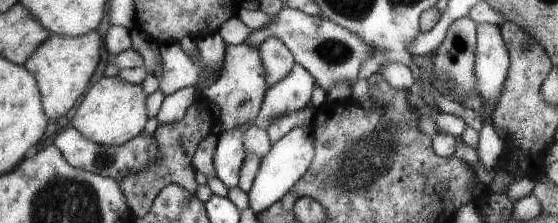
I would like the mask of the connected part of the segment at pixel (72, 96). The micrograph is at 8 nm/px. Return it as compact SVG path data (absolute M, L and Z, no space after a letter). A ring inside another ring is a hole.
M95 31L74 38L52 34L39 49L36 49L31 59L28 59L24 67L36 77L43 99L43 109L48 118L58 119L60 115L66 115L72 109L74 101L84 93L98 65L100 47L102 39Z

